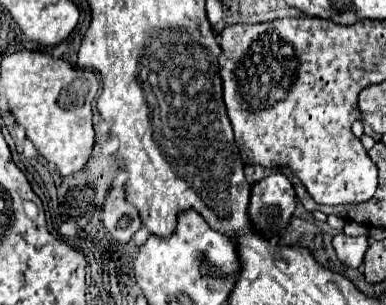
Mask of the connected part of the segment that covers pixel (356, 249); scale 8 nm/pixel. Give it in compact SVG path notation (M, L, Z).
M339 233L333 237L333 247L337 253L337 259L347 267L359 267L363 263L365 251L367 251L367 237L349 237L345 233Z

